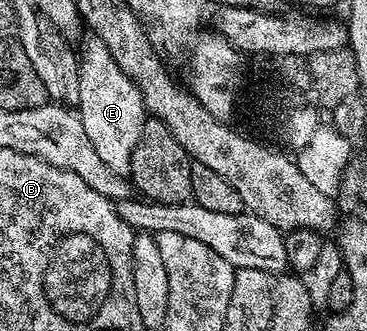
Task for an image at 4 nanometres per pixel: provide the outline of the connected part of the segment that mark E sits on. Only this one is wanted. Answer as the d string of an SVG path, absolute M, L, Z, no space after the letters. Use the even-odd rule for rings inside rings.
M89 35L88 41L80 48L80 70L78 70L78 94L80 103L78 115L82 122L82 130L86 130L86 138L94 145L94 151L114 174L128 176L132 171L132 155L134 146L138 146L138 134L142 134L142 126L146 119L142 94L138 86L110 58L110 50L97 36Z

